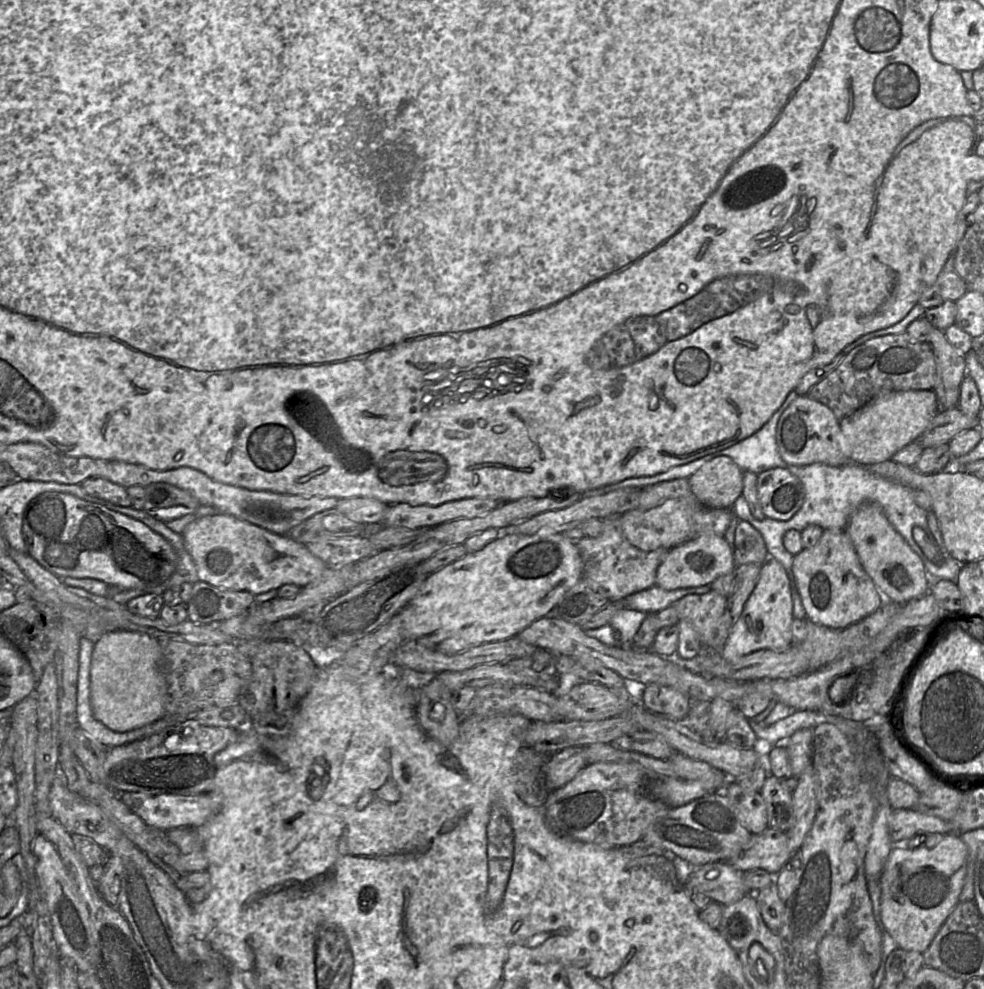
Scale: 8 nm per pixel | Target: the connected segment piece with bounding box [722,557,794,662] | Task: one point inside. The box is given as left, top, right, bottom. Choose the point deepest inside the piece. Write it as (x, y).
(765, 623)

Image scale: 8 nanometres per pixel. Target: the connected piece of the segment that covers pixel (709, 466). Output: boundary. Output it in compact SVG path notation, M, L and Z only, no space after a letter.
M717 456L704 463L688 480L691 491L696 499L704 506L709 508L732 508L736 499L742 495L743 491L743 472L741 468L729 456Z

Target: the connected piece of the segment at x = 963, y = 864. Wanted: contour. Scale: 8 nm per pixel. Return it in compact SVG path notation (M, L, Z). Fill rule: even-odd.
M956 833L944 834L942 841L933 848L928 848L925 846L920 846L914 849L908 849L908 848L896 847L896 846L892 848L888 856L888 859L884 865L883 872L881 875L880 915L884 927L892 936L892 938L895 940L895 942L898 944L899 948L902 948L907 951L917 951L920 953L924 953L928 949L932 940L934 939L934 937L936 936L936 934L938 933L944 922L946 921L946 919L949 917L949 915L952 913L957 903L959 902L959 897L962 892L962 888L965 883L965 877L967 874L967 857L968 857L968 847L965 844L965 842L961 839L960 835Z

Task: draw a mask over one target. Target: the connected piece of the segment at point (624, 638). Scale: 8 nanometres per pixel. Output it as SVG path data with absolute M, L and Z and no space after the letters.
M628 608L619 609L610 621L598 628L586 630L591 638L612 647L623 647L632 644L647 613Z

